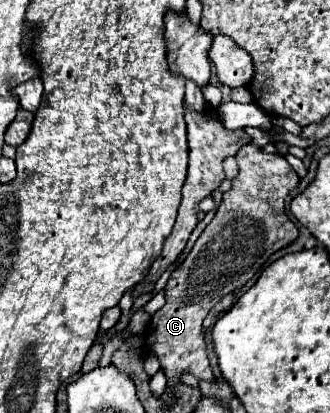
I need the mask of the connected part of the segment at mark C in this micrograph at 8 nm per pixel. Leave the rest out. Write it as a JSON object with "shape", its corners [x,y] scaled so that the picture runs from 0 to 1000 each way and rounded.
{"shape":[[[776,349],[739,354],[727,363],[727,373],[715,373],[715,387],[727,402],[727,421],[703,436],[703,455],[691,465],[679,465],[679,484],[673,484],[667,508],[648,523],[648,533],[618,552],[618,562],[582,596],[576,615],[564,620],[564,630],[515,663],[503,697],[497,697],[503,736],[491,751],[479,751],[455,770],[455,785],[442,794],[442,804],[448,804],[442,847],[461,852],[485,872],[485,881],[509,910],[509,935],[515,935],[515,925],[539,925],[552,901],[576,901],[600,920],[630,920],[630,925],[648,915],[636,877],[630,877],[630,857],[624,857],[618,799],[612,799],[612,780],[618,780],[624,760],[648,746],[648,736],[661,736],[673,726],[673,717],[715,707],[715,697],[733,697],[739,688],[752,688],[788,659],[788,649],[800,649],[800,639],[818,630],[818,620],[830,610],[867,600],[873,591],[885,591],[903,576],[903,552],[873,528],[867,499],[861,499],[879,460],[891,460],[909,441],[909,426],[891,416],[891,407],[867,392],[861,378],[806,373]]]}

